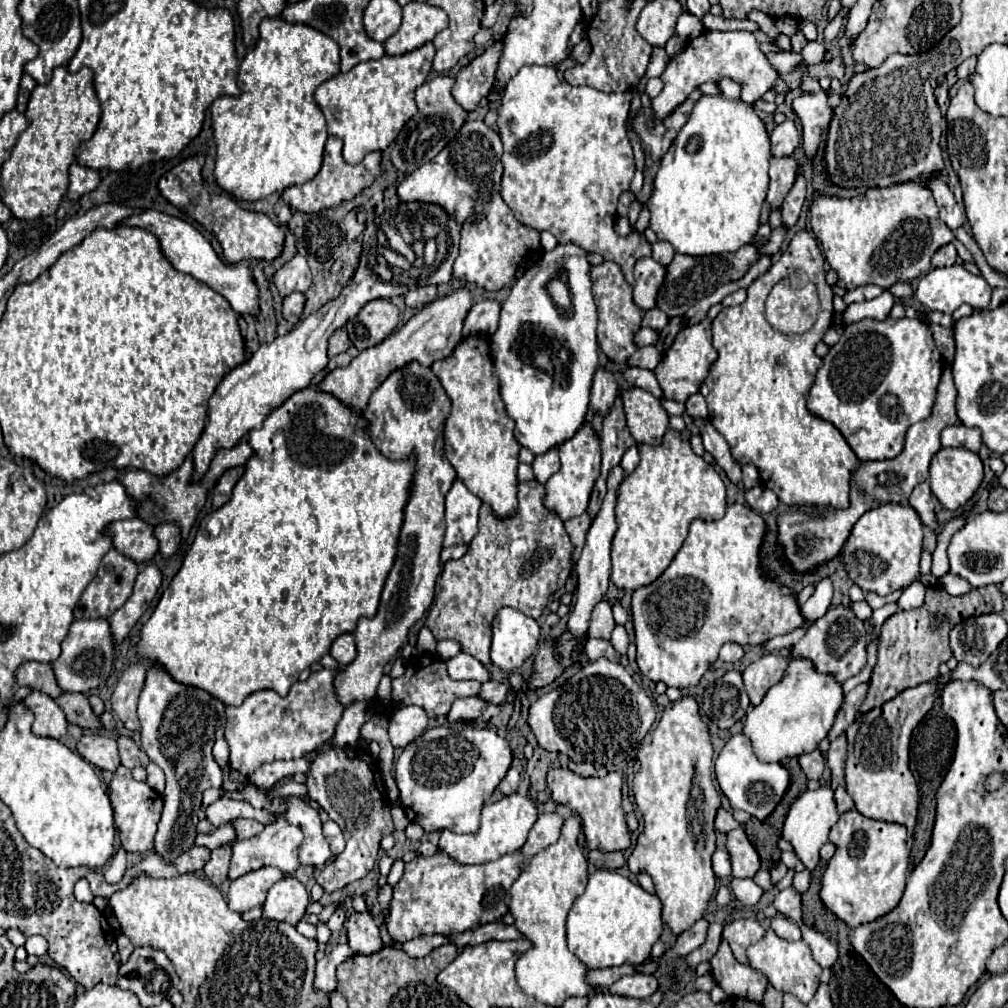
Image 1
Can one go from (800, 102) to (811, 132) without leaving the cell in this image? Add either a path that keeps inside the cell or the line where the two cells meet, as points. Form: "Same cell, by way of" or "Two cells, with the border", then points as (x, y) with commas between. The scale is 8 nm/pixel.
Same cell, by way of (807, 118)

